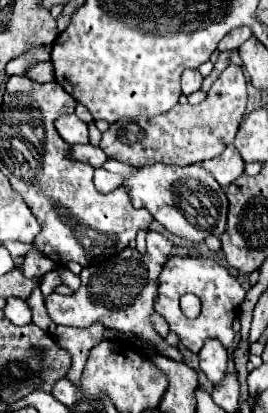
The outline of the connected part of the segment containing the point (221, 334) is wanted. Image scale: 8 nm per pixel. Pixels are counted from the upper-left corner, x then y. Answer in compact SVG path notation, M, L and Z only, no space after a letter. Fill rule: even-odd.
M173 256L167 260L159 282L157 282L157 300L155 300L155 312L161 314L167 322L171 332L175 332L181 340L181 344L191 350L199 352L203 342L207 338L217 338L225 348L231 346L235 332L233 332L233 320L239 312L239 304L245 298L245 290L233 278L223 266L219 266L211 258L187 258L187 256ZM185 292L193 292L203 302L203 312L197 320L189 320L179 310L179 298Z

